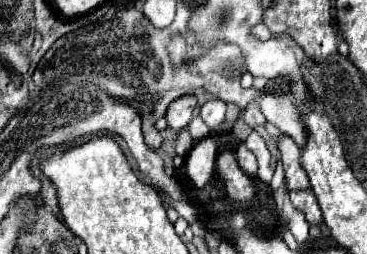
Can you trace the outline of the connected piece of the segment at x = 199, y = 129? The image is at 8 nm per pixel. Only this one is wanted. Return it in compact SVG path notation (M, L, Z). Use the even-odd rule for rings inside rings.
M195 117L188 126L188 131L194 141L200 141L210 135L209 127L200 117Z

